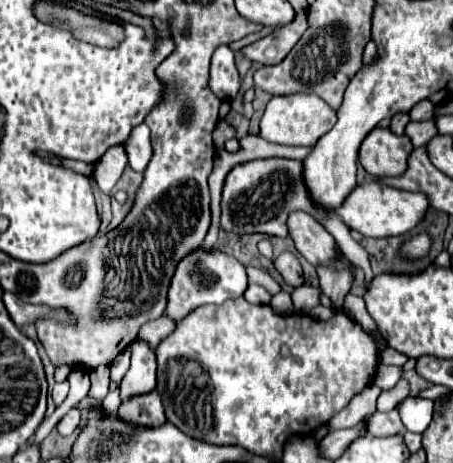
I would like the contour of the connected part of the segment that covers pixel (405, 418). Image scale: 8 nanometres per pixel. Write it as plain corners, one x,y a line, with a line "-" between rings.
407,397
397,407
403,425
407,427
407,431
413,433
423,433
429,427
429,421
433,419
433,409
435,401
421,397

